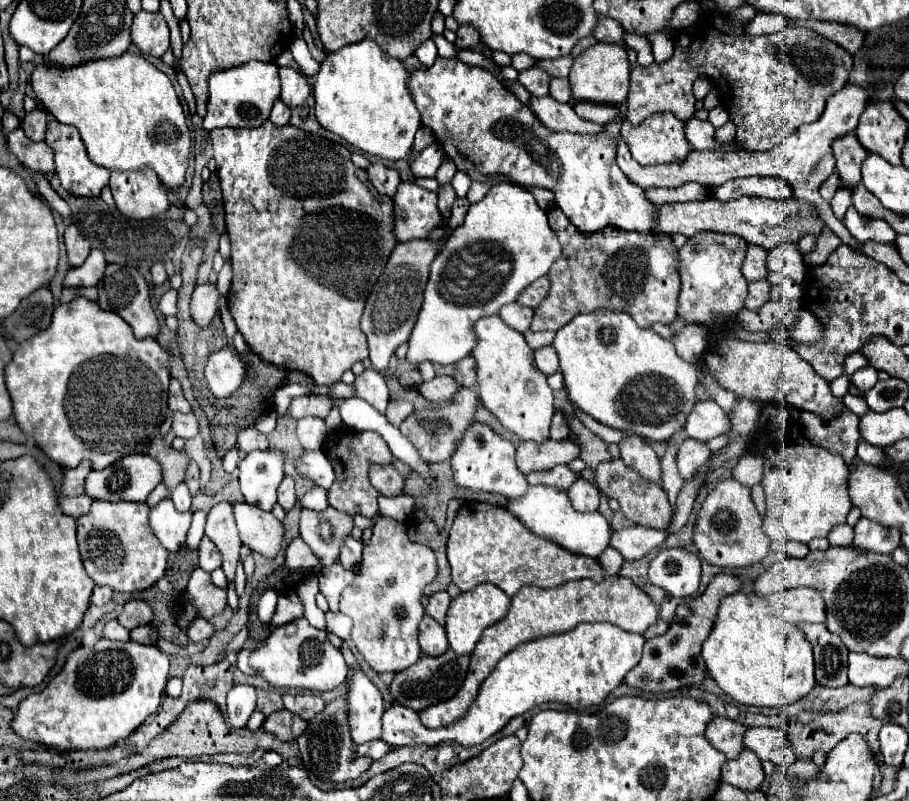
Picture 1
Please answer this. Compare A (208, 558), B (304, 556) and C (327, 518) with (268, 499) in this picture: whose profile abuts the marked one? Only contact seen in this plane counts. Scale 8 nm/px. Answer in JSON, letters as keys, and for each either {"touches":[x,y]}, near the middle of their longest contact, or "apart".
{"A":"apart","B":"apart","C":"apart"}

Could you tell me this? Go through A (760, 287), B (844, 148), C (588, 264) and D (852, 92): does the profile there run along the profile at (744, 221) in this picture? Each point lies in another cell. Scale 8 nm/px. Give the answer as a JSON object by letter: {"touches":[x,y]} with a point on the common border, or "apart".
{"A":"apart","B":"apart","C":{"touches":[662,233]},"D":{"touches":[816,207]}}

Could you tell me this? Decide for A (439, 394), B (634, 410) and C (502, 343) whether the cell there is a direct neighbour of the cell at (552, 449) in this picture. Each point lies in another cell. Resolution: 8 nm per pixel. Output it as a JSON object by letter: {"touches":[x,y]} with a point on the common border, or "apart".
{"A":"apart","B":"apart","C":{"touches":[533,441]}}

